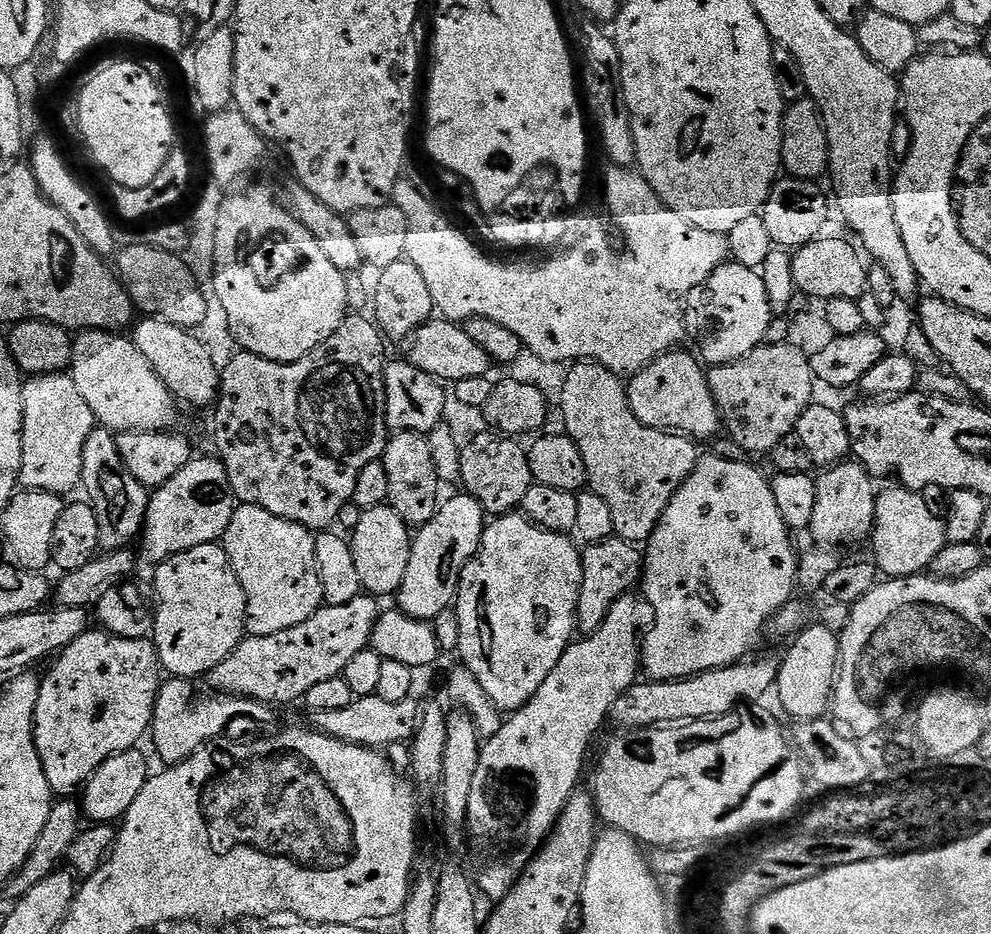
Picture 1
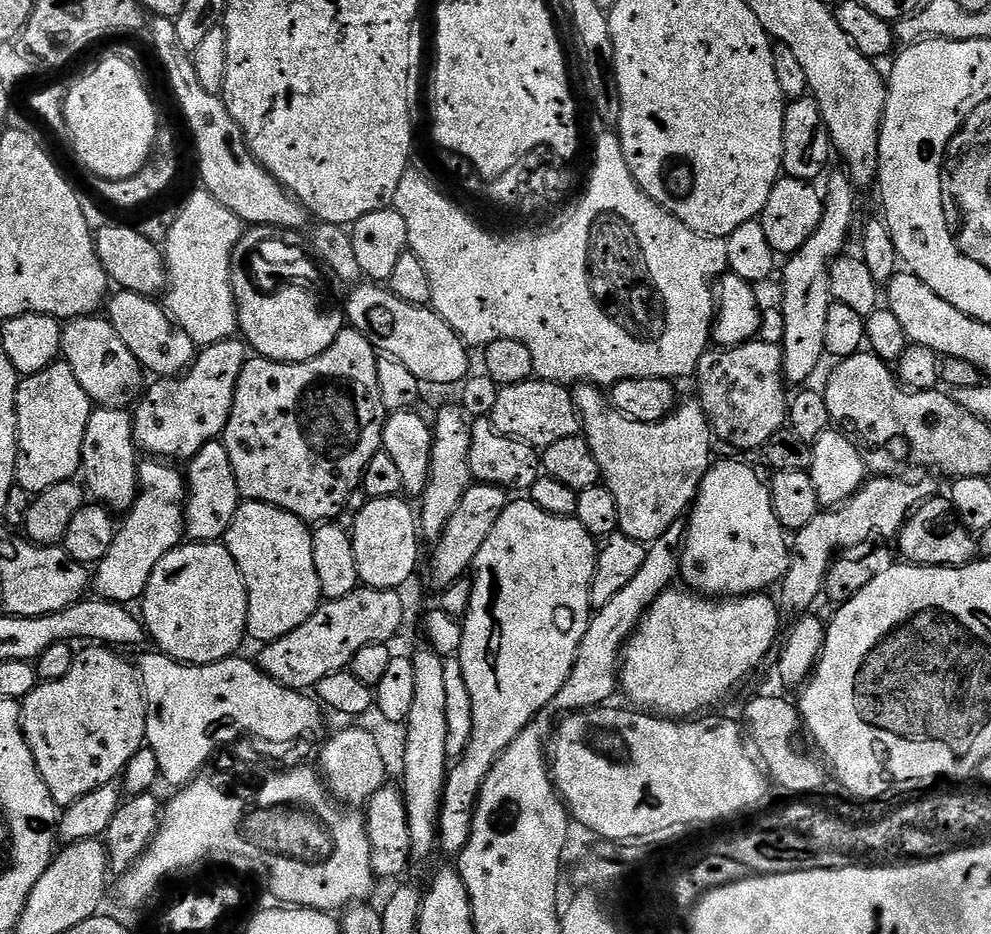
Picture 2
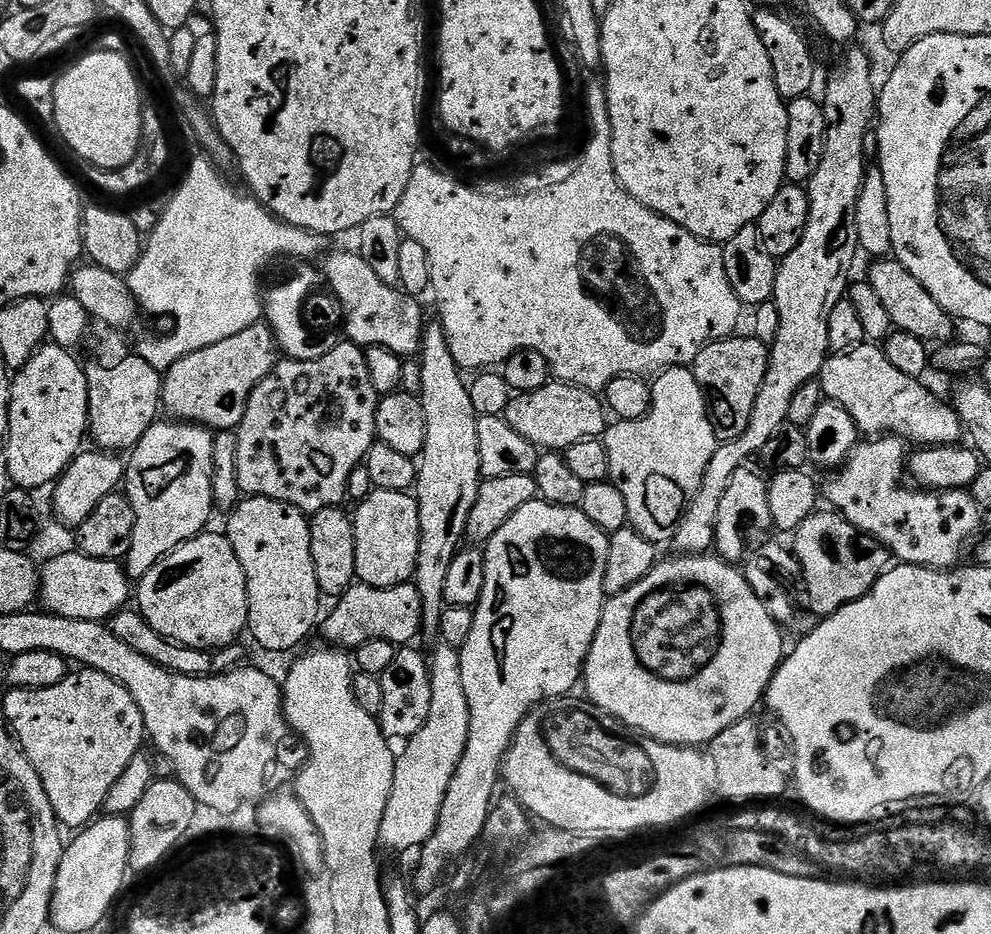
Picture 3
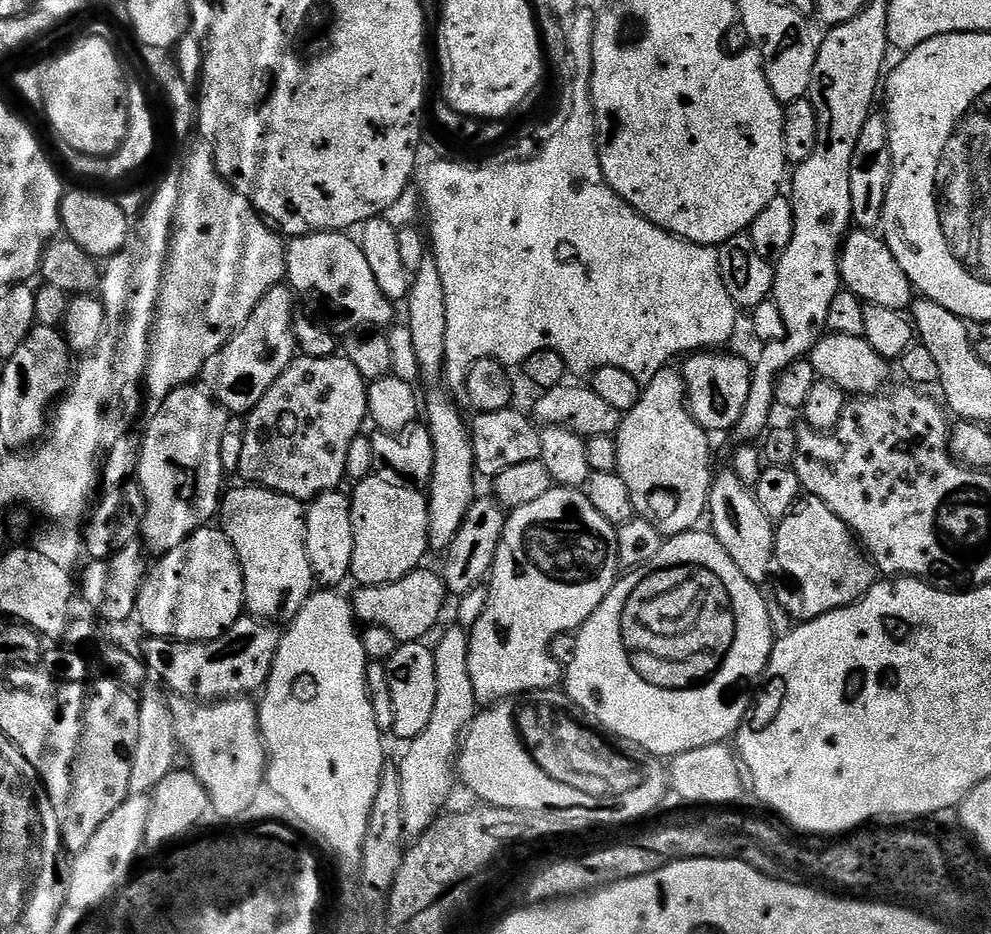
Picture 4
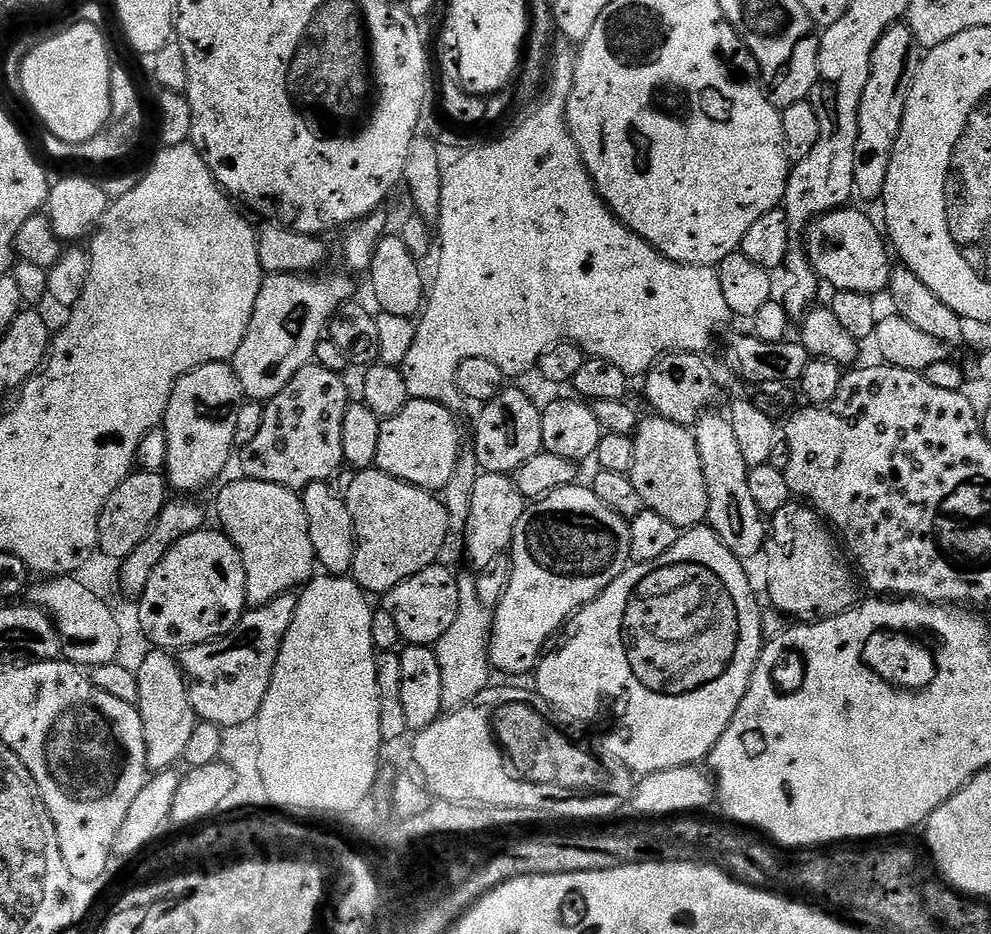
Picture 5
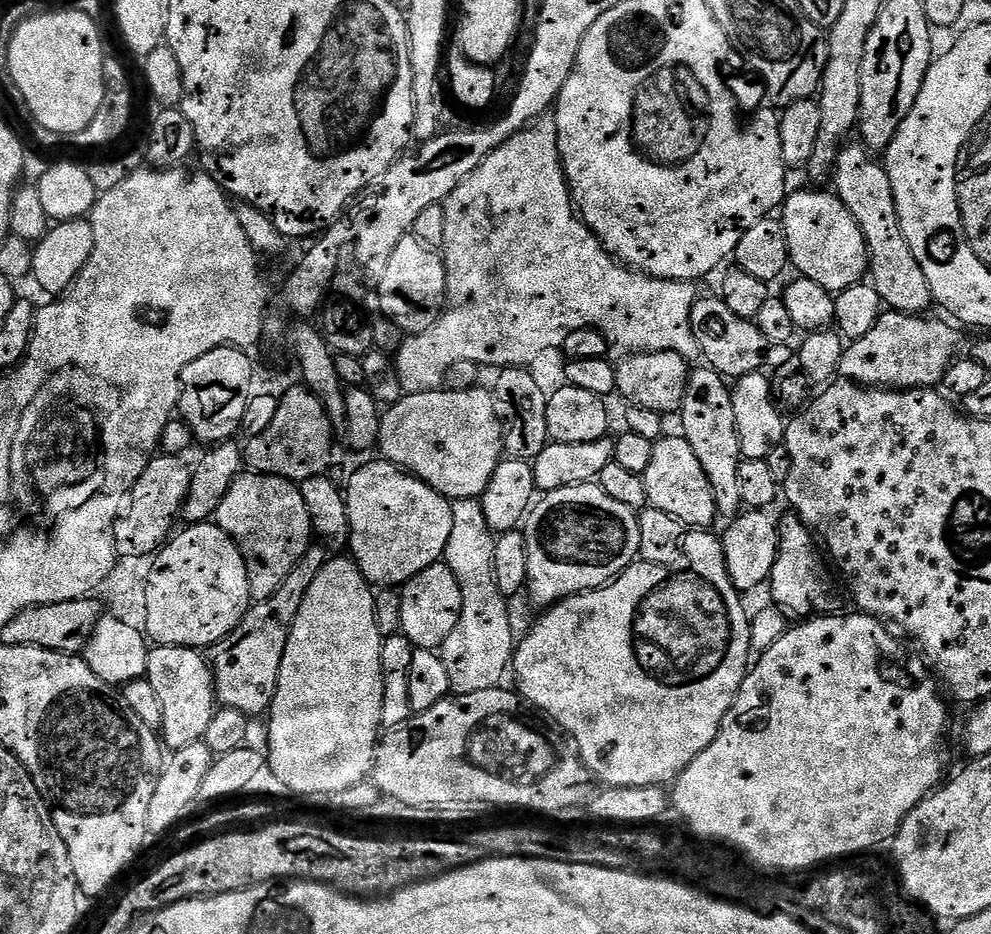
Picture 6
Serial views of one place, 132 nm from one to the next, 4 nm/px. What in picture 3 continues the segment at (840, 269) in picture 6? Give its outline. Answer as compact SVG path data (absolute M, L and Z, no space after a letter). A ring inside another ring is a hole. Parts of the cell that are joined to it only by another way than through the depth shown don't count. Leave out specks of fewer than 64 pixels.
M880 258L873 264L876 265L869 270L866 283L872 287L874 294L878 294L882 306L886 306L893 325L899 331L914 334L919 340L925 342L933 342L932 340L948 342L953 339L953 317L944 312L942 306L938 306L938 302L934 302L934 298L930 298L930 294L922 286L922 282L918 282L918 278L914 278L914 274L910 274L910 270L906 270L906 266L902 266L900 261L895 258Z

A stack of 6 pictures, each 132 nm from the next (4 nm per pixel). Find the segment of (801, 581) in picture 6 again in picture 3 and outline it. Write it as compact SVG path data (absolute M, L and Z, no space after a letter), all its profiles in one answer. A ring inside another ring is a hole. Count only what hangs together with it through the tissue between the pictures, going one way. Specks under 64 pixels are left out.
M817 510L812 513L794 533L796 541L790 544L795 563L800 564L804 575L804 588L808 591L807 611L817 618L833 616L842 606L858 602L872 589L874 582L882 578L893 567L894 557L882 542L865 532L858 531L853 524L835 510Z

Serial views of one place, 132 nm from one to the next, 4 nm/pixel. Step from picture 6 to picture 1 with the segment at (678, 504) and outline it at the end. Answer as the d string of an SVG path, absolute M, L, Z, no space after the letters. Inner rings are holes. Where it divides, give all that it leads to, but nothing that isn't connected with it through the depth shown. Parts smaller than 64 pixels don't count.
M576 362L568 370L560 392L563 431L582 450L588 488L610 505L616 536L643 545L654 534L676 491L690 478L698 459L697 441L638 422L628 405L625 381L609 368Z

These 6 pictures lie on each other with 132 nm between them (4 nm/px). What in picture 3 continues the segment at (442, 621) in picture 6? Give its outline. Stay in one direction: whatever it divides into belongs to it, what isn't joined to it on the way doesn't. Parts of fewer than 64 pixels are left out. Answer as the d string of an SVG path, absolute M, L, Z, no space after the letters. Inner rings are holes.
M357 582L333 604L336 605L332 613L323 617L322 628L324 624L324 636L328 639L325 641L341 650L354 650L362 646L362 642L370 642L374 638L382 638L397 646L408 646L422 632L422 598L412 582L393 588L375 588Z

